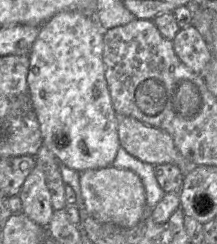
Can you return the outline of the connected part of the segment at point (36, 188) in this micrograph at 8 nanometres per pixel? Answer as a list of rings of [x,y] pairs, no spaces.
[[[35,166],[27,176],[19,192],[19,197],[23,213],[36,224],[47,228],[54,209],[45,175],[40,167]]]

